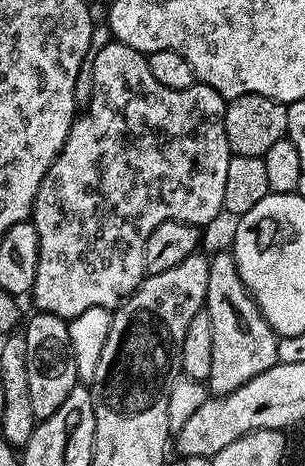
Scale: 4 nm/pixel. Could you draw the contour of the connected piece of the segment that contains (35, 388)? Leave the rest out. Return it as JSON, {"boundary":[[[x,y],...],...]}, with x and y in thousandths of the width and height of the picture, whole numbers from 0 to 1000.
{"boundary":[[[134,667],[108,676],[115,680],[102,689],[95,682],[79,697],[92,736],[92,848],[105,854],[105,891],[125,903],[141,903],[187,882],[197,865],[223,856],[230,841],[262,820],[220,682]]]}

